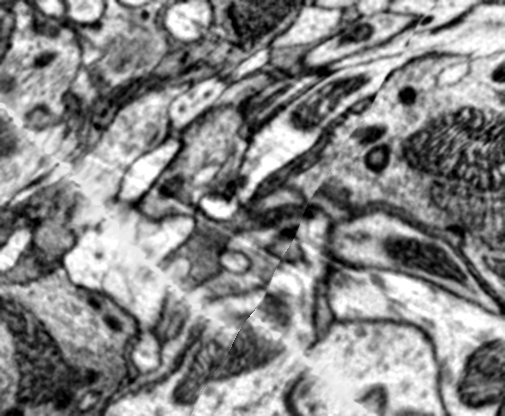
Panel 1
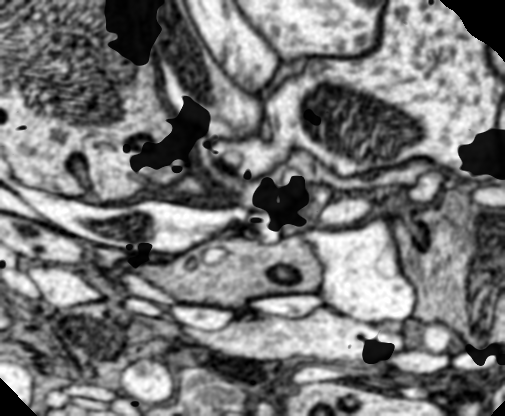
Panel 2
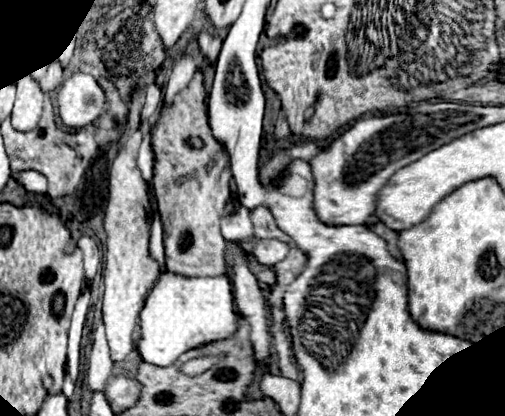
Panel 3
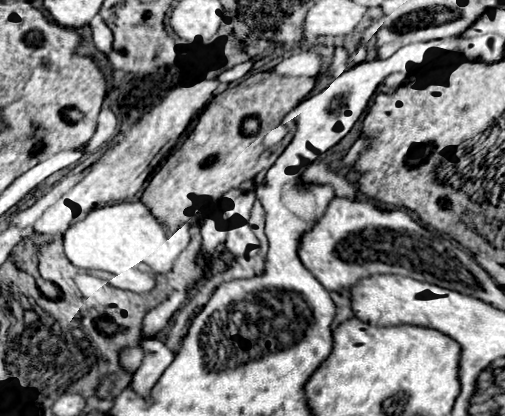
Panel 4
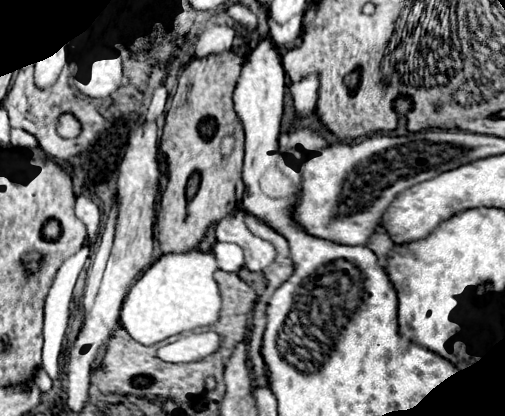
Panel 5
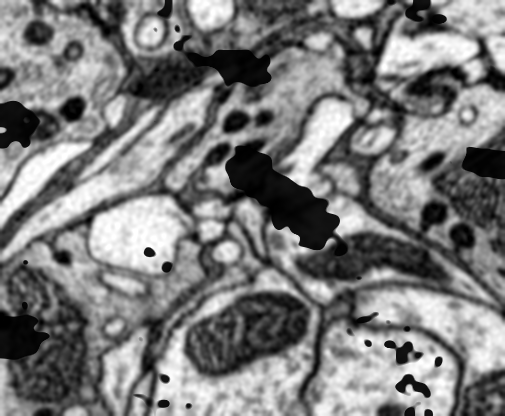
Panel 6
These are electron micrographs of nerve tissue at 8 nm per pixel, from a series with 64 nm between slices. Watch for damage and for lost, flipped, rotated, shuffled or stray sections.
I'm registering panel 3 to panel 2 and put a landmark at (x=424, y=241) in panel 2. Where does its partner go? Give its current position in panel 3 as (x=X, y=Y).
(x=220, y=379)

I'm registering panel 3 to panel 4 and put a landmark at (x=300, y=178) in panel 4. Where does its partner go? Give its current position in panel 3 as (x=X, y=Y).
(x=264, y=166)

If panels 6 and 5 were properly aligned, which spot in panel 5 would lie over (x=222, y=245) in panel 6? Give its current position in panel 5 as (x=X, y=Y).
(x=250, y=256)

